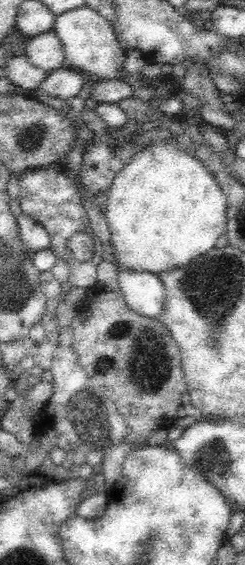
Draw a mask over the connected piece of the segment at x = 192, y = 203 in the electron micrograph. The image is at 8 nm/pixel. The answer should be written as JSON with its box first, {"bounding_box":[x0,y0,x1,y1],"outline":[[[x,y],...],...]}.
{"bounding_box":[104,141,228,274],"outline":[[[175,141],[157,142],[139,151],[139,153],[115,175],[111,187],[106,191],[106,197],[107,208],[105,209],[104,215],[110,232],[111,246],[113,246],[111,259],[115,261],[119,270],[161,274],[165,273],[165,271],[173,271],[173,269],[185,267],[185,265],[189,265],[191,261],[195,261],[195,259],[198,259],[201,255],[214,249],[218,239],[224,235],[226,231],[226,210],[228,202],[225,193],[222,192],[217,180],[210,174],[210,171],[207,171],[205,165],[189,152],[183,151],[181,147],[176,145]]]}

